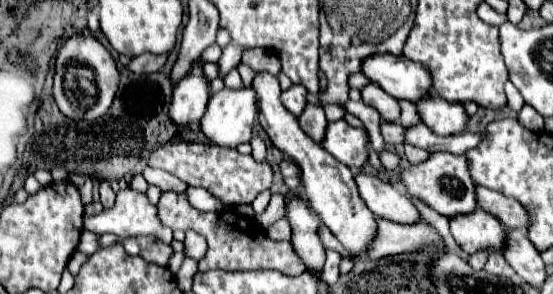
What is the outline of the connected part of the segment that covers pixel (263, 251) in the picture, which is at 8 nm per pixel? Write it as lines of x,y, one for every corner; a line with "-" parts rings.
162,193
158,203
158,219
162,219
162,225
170,227
172,231
196,231
206,237
208,241
208,253
204,259
200,259
200,271
210,269
222,269
222,271
250,271
250,269
274,269
288,277
298,277
306,271
304,261
294,253
294,247
290,241
270,241
264,231
256,225
254,219
250,219
250,231
248,231
248,219
236,215
236,211
218,211
218,213
202,213
194,209
184,193

